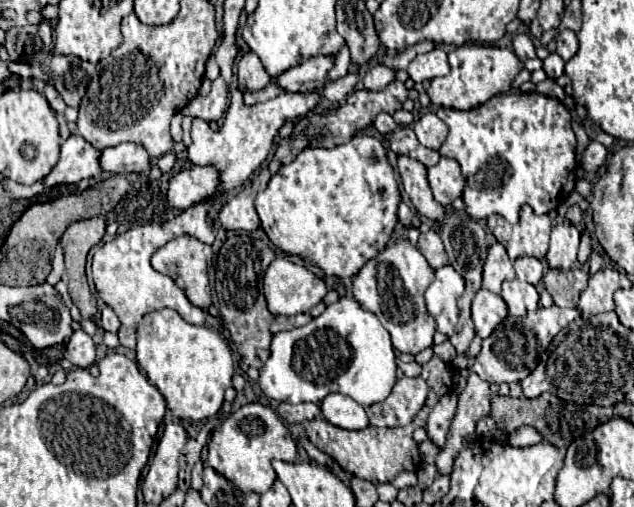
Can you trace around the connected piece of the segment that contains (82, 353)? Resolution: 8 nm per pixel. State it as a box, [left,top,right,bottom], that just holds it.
[65,330,95,368]

